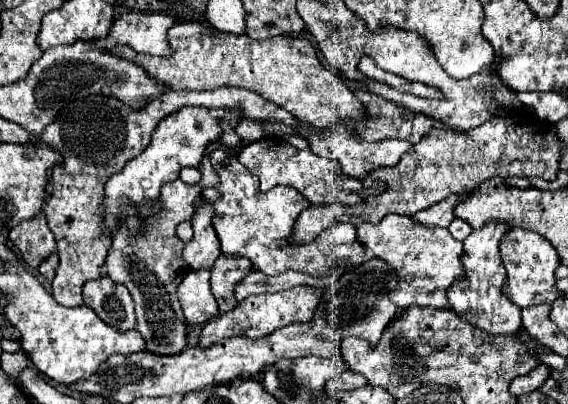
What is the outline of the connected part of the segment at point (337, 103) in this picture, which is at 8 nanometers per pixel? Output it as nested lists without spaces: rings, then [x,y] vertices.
[[[180,22],[168,30],[168,42],[174,50],[170,58],[138,54],[132,48],[118,46],[114,52],[142,66],[150,76],[162,80],[166,88],[174,90],[214,90],[220,86],[246,88],[276,106],[288,110],[294,118],[316,128],[330,126],[334,120],[366,118],[364,104],[354,98],[340,74],[334,74],[320,64],[314,46],[304,38],[276,36],[266,40],[252,40],[244,34],[222,34],[202,22]]]

